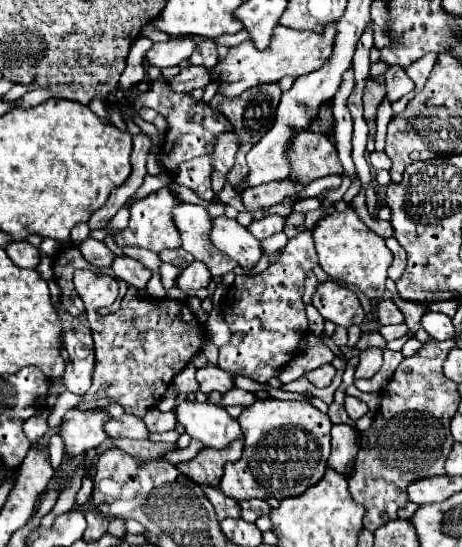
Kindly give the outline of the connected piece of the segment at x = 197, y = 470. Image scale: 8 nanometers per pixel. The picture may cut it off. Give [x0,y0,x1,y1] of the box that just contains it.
[178,438,244,488]

